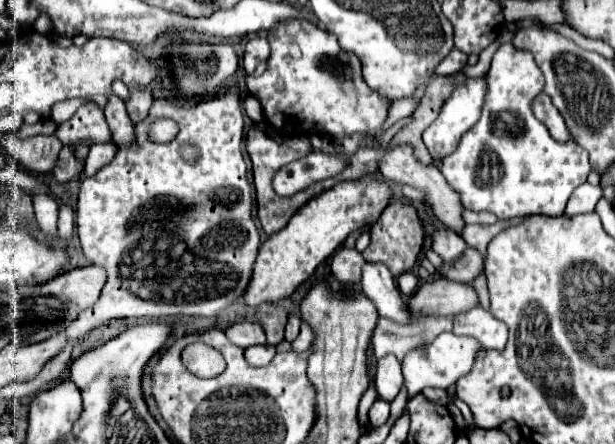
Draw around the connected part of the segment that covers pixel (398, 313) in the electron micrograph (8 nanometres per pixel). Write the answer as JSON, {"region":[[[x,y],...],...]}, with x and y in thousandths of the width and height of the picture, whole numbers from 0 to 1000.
{"region":[[[593,592],[587,610],[587,646],[600,673],[613,687],[620,714],[633,714],[646,727],[662,727],[662,687],[642,642],[642,624],[623,592]]]}

